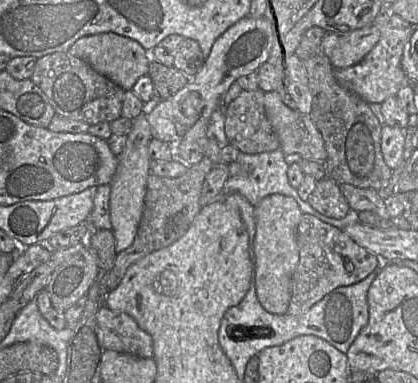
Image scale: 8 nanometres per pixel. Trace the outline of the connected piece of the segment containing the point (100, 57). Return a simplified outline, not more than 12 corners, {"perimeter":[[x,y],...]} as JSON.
{"perimeter":[[113,32],[83,36],[68,53],[124,91],[148,74],[150,51]]}

